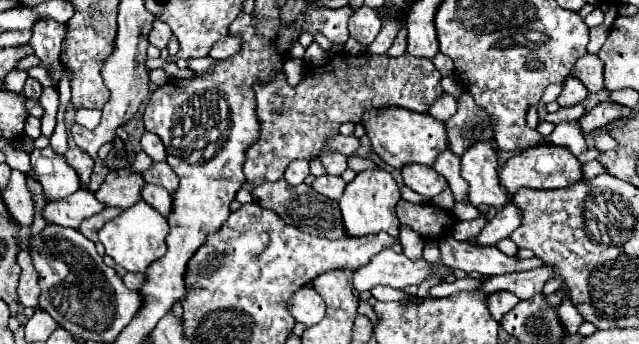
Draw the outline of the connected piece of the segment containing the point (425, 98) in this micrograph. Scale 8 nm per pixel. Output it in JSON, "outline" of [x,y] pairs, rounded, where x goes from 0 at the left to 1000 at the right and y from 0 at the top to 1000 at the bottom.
{"outline":[[[574,154],[562,166],[546,160],[543,172],[524,166],[521,183],[512,183],[499,212],[480,212],[465,253],[452,253],[446,235],[446,218],[437,212],[424,241],[399,253],[408,392],[405,392],[405,410],[387,439],[387,468],[380,485],[387,532],[402,544],[408,532],[433,526],[443,515],[455,468],[496,456],[509,404],[531,387],[531,363],[543,352],[562,358],[568,323],[574,317],[596,317],[606,305],[621,305],[621,311],[634,311],[653,328],[665,328],[671,305],[681,299],[693,270],[687,235],[690,235],[690,212],[681,201],[674,172],[653,172],[653,166],[643,166],[640,154],[618,166],[618,172],[603,166],[603,160],[574,160]]]}

